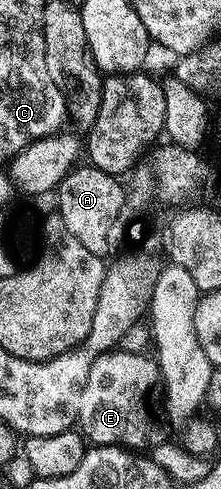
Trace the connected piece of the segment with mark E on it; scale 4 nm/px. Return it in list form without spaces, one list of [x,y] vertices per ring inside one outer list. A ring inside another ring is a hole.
[[[109,351],[98,355],[81,391],[81,401],[75,407],[79,432],[93,446],[119,446],[129,451],[154,448],[164,439],[146,409],[144,397],[152,381],[157,380],[157,362],[132,353]]]

